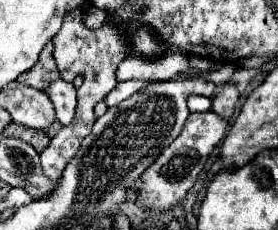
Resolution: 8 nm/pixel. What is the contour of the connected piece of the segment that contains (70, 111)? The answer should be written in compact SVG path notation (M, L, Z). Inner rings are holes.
M57 79L49 85L49 89L45 89L47 95L51 97L55 111L57 111L57 121L61 125L69 125L75 117L75 109L77 109L77 91L73 87L73 83Z

